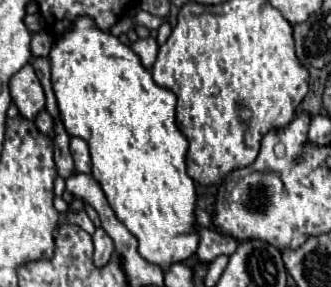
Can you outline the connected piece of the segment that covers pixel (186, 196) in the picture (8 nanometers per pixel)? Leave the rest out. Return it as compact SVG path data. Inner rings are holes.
M87 17L77 19L75 27L53 43L49 61L59 119L69 137L81 137L87 141L91 153L91 175L101 185L117 221L121 221L139 241L139 255L163 271L193 257L199 247L195 217L197 191L193 179L187 175L189 143L175 121L175 95L153 81L151 73L141 65L131 47L123 45L117 37L99 31Z

